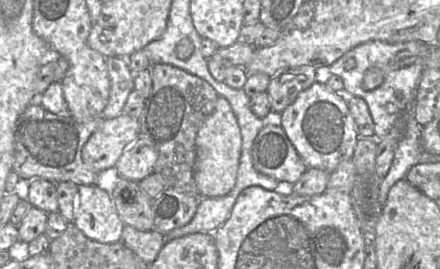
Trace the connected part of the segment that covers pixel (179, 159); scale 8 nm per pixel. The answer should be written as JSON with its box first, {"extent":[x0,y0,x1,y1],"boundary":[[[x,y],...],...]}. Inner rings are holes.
{"extent":[138,64,219,196],"boundary":[[[169,64],[152,65],[152,85],[152,91],[147,97],[144,109],[138,118],[139,137],[145,137],[154,144],[158,152],[154,171],[163,177],[166,188],[198,196],[194,180],[197,156],[196,137],[205,120],[213,113],[219,95],[204,79]]]}

